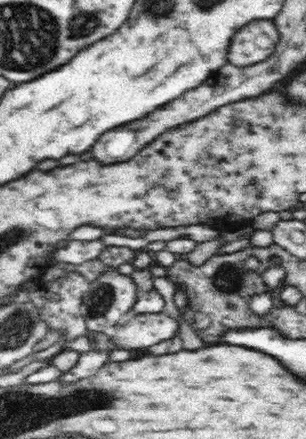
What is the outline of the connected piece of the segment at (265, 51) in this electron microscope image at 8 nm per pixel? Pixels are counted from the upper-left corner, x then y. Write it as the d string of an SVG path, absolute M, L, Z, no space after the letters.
M271 20L251 22L245 28L239 28L237 34L233 36L227 52L227 60L237 66L255 64L271 54L273 44L277 40L279 36Z

